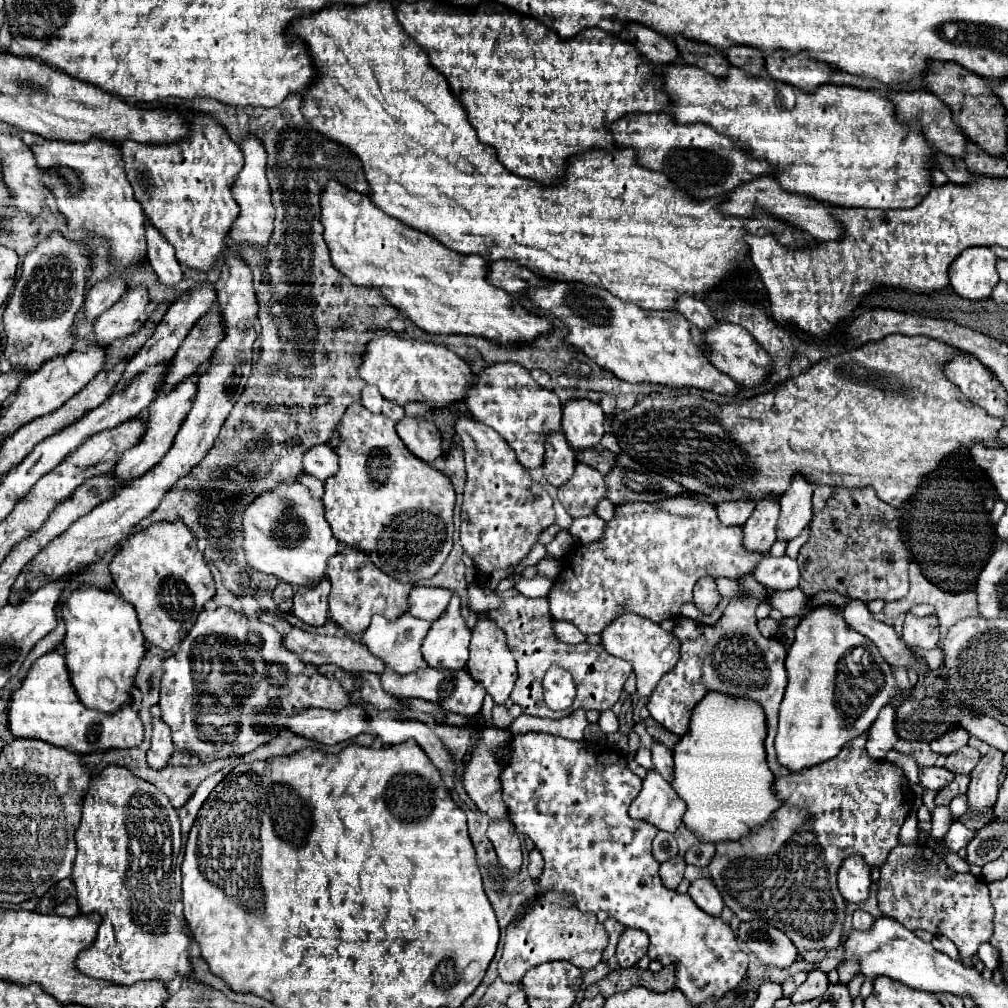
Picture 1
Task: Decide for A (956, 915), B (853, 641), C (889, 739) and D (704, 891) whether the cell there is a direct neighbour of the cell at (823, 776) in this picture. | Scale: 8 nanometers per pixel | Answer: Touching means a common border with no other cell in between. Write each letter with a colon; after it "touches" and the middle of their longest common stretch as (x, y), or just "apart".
A: touches (888, 855)
B: touches (830, 757)
C: touches (867, 750)
D: touches (718, 890)

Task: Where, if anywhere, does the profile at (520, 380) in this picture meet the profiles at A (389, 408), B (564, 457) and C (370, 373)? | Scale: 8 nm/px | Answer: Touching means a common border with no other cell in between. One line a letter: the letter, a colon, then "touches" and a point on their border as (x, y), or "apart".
A: apart
B: touches (545, 442)
C: touches (469, 386)

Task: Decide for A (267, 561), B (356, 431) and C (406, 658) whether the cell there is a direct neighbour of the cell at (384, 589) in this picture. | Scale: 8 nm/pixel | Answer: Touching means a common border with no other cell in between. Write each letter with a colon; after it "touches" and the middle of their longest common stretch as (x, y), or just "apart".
A: touches (329, 558)
B: touches (376, 565)
C: touches (381, 615)

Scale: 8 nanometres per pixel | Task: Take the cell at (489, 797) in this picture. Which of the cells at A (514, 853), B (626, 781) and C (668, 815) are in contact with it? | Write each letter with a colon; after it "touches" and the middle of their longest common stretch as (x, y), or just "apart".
A: touches (500, 819)
B: touches (502, 792)
C: apart

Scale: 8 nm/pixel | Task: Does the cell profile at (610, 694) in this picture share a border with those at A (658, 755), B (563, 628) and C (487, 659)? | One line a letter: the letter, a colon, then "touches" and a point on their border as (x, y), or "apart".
A: apart
B: touches (560, 639)
C: touches (509, 649)

